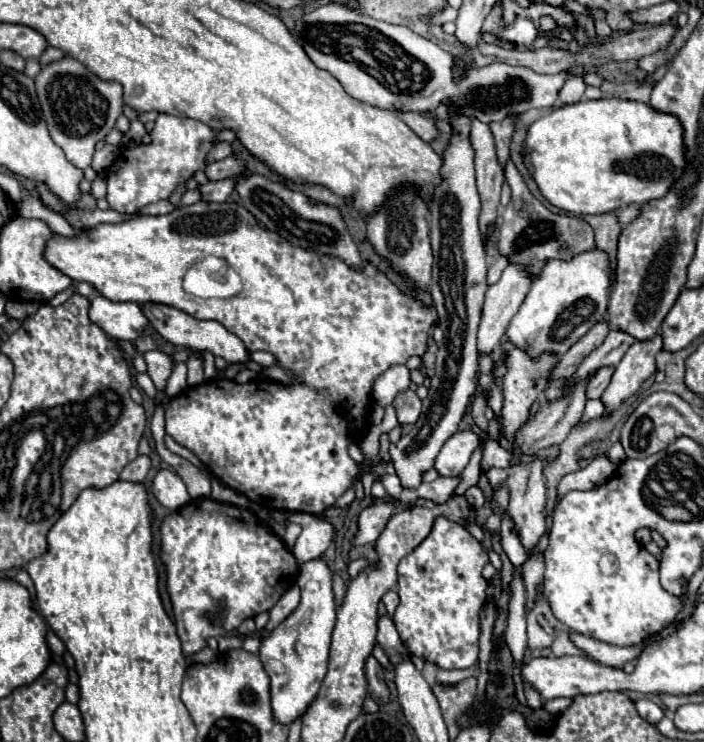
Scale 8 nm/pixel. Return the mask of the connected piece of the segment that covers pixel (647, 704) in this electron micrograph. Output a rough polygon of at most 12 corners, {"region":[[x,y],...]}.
{"region":[[649,699],[635,701],[637,713],[653,725],[663,719],[661,711]]}

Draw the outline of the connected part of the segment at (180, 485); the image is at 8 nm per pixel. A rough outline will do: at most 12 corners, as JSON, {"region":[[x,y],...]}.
{"region":[[163,469],[151,491],[163,507],[181,509],[191,501],[183,479]]}

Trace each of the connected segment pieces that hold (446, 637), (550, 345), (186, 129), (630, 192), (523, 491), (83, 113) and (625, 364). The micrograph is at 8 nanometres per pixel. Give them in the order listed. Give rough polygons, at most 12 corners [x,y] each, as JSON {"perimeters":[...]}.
{"perimeters":[[[439,517],[399,563],[393,615],[441,669],[479,655],[489,563]],[[601,249],[549,261],[505,339],[561,357],[603,321]],[[161,113],[123,149],[107,201],[135,213],[205,167],[215,131]],[[629,99],[563,105],[525,149],[575,215],[659,199],[681,123]],[[542,461],[517,465],[509,515],[531,549],[545,533]],[[71,57],[35,87],[53,141],[87,169],[123,111],[121,85]],[[661,337],[633,343],[601,395],[609,417],[655,373]]]}

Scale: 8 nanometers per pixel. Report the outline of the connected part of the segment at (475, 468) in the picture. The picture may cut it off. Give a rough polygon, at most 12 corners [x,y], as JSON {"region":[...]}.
{"region":[[483,443],[473,451],[473,461],[463,469],[457,495],[475,485],[481,477],[479,461],[481,461]]}

